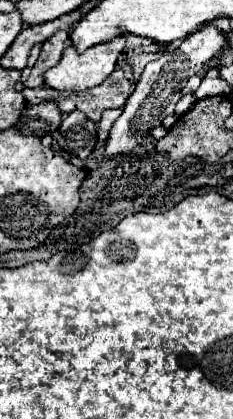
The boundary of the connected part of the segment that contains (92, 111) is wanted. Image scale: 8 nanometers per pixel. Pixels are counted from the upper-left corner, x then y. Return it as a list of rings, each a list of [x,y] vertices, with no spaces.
[[[124,65],[124,69],[116,69],[100,87],[94,87],[92,91],[84,93],[66,93],[66,91],[56,91],[50,87],[36,87],[36,89],[22,89],[24,97],[28,103],[42,103],[42,101],[54,101],[62,115],[70,111],[84,111],[88,119],[100,121],[102,113],[106,109],[114,107],[124,107],[126,99],[130,97],[134,89],[134,79],[132,79],[132,67]]]

